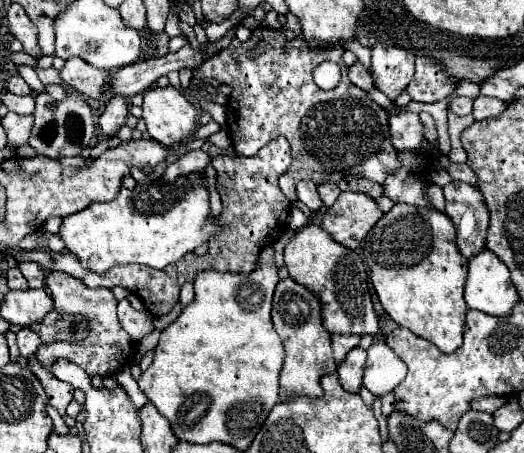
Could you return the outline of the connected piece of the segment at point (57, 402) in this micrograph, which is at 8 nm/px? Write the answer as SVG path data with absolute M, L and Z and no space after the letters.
M32 355L32 361L30 361L30 369L34 371L34 375L40 379L42 387L46 389L48 393L48 399L50 399L50 405L64 417L66 413L66 405L72 401L72 393L74 389L62 381L58 381L54 375L50 375L46 369L42 369L38 365L38 359L36 355Z

